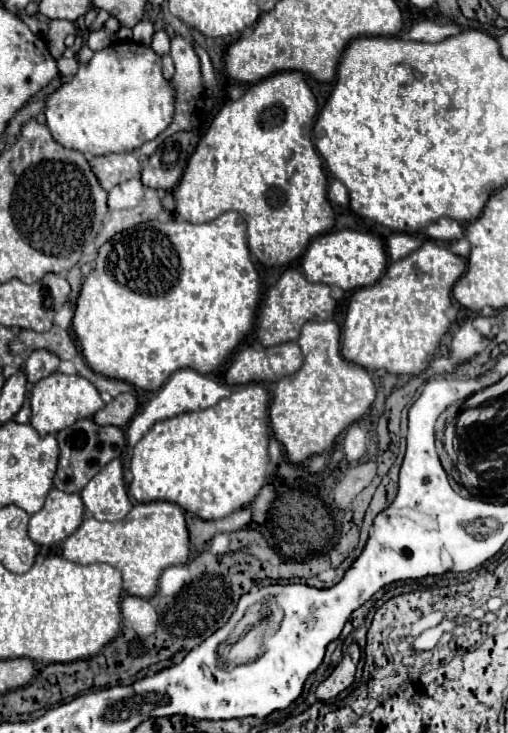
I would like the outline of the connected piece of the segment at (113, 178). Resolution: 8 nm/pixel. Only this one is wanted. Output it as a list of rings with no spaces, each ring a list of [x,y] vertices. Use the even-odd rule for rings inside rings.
[[[107,154],[95,156],[89,160],[91,170],[95,172],[99,184],[109,192],[113,186],[139,178],[141,162],[133,154]]]

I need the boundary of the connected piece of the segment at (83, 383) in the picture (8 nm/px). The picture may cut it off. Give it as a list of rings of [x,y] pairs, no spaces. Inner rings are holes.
[[[55,372],[47,378],[41,378],[41,382],[37,382],[31,390],[29,404],[31,404],[29,424],[41,436],[55,434],[63,428],[69,428],[73,422],[77,422],[81,418],[93,418],[93,414],[97,410],[101,410],[101,406],[105,406],[99,392],[97,392],[97,388],[89,380],[85,380],[79,374],[67,376],[67,374],[61,374],[61,372]]]

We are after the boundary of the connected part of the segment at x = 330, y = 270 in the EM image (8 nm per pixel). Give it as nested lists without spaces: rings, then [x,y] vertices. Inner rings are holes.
[[[335,230],[321,234],[311,240],[307,252],[303,254],[303,272],[309,282],[321,282],[343,290],[371,286],[373,282],[377,282],[377,278],[381,278],[385,268],[387,268],[387,254],[383,240],[379,236],[355,230]]]

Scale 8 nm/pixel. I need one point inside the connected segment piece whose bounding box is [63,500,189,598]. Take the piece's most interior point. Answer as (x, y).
(153, 536)

